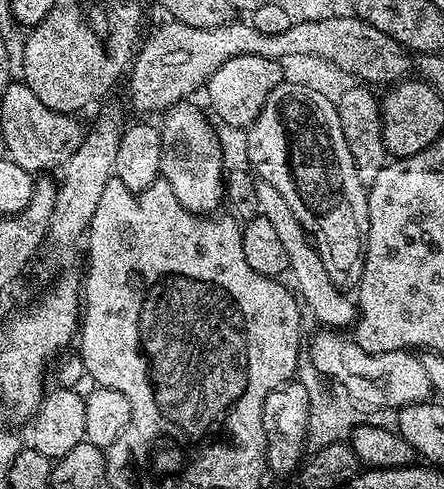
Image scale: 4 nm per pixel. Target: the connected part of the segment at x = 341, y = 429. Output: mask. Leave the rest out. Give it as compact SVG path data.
M303 350L297 359L296 383L307 390L307 402L309 413L307 414L307 444L310 449L316 450L323 446L340 444L348 441L349 435L359 426L383 426L383 430L397 431L396 408L364 408L357 401L351 399L343 390L334 390L330 381L315 370L315 366L309 361L308 351Z

